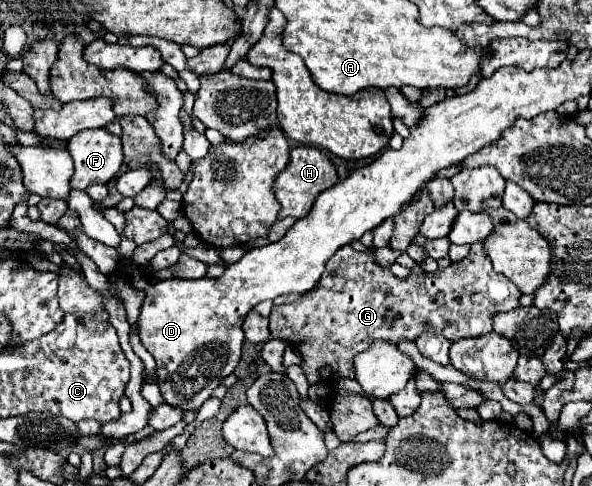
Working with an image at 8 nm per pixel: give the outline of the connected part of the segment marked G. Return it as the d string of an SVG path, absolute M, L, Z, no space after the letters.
M477 242L471 246L471 252L459 260L451 262L449 268L437 270L433 274L409 274L407 278L397 278L389 268L381 268L373 254L357 252L351 246L341 248L333 260L327 262L325 272L319 280L319 288L307 292L299 300L283 306L273 306L269 314L269 330L273 338L287 338L301 354L303 372L309 384L319 382L323 368L329 368L335 378L355 378L353 358L369 348L377 338L403 338L415 340L423 332L441 334L451 342L461 338L477 338L493 330L493 316L499 312L509 312L519 306L521 290L499 272L493 270L489 256L483 250L483 244Z

